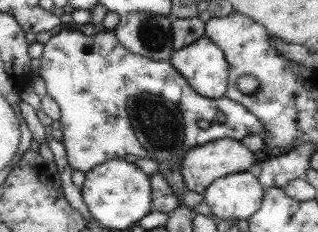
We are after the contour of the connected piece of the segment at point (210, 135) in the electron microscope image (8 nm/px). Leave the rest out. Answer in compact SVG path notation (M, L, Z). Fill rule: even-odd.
M63 28L57 34L50 36L49 40L43 43L43 50L40 54L40 65L39 65L39 76L42 81L44 81L44 87L46 89L47 96L52 99L52 101L56 102L56 105L59 107L59 129L62 133L62 138L60 143L64 146L65 154L67 157L68 165L74 171L82 171L86 173L86 171L90 171L93 167L99 165L99 163L107 162L111 159L122 158L126 153L130 153L130 155L134 155L137 158L150 157L147 155L147 150L139 143L138 138L134 134L134 127L128 118L128 112L124 113L124 109L120 109L120 97L130 97L130 95L140 95L140 93L150 92L153 94L158 94L159 96L165 97L167 100L170 100L172 103L177 105L177 108L181 111L183 115L183 128L185 129L184 134L184 143L181 152L177 155L177 166L180 165L180 159L182 159L183 155L186 154L186 151L190 150L191 147L194 146L202 146L203 143L212 142L215 139L224 139L230 138L234 140L241 140L242 138L246 138L247 135L259 135L264 138L265 127L263 123L255 116L252 115L252 112L249 112L243 104L236 103L235 100L228 99L225 95L219 97L218 99L208 99L207 96L202 96L198 92L194 90L187 83L187 80L183 79L183 76L179 74L179 71L176 71L174 67L171 66L169 60L156 60L150 59L147 56L136 55L134 52L130 52L127 48L124 48L122 44L118 42L115 38L114 31L105 29L105 28L96 28L96 32L94 37L84 37L84 34L79 31L78 28ZM216 113L222 113L224 117L224 122L221 124L213 121L213 117L215 118Z

